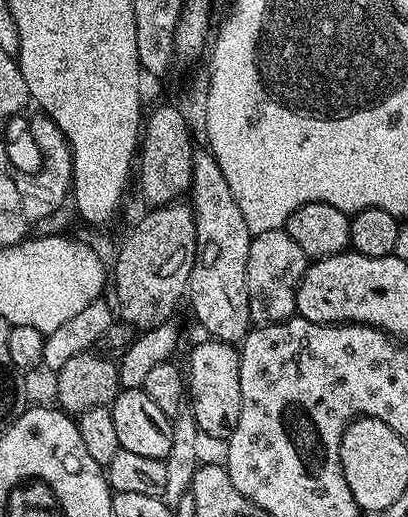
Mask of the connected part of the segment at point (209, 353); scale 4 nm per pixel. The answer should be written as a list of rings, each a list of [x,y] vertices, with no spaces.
[[[203,339],[191,353],[185,365],[185,385],[189,390],[189,413],[196,421],[196,427],[204,438],[212,437],[219,443],[226,442],[241,419],[241,371],[239,370],[239,349],[232,342]]]

